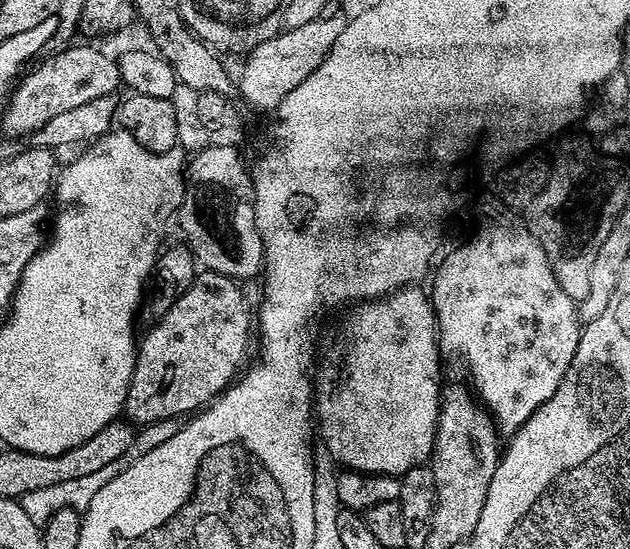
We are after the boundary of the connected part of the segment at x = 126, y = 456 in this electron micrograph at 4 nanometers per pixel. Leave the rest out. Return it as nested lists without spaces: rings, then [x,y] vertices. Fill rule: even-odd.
[[[166,419],[165,421],[155,422],[142,426],[135,434],[135,439],[130,443],[129,448],[121,457],[117,457],[112,464],[105,465],[98,472],[89,473],[88,476],[80,477],[78,480],[65,481],[64,484],[49,486],[47,489],[34,490],[33,493],[27,493],[20,496],[19,502],[25,513],[29,514],[30,520],[34,524],[44,526],[48,520],[62,509],[73,509],[78,513],[85,511],[89,502],[97,495],[98,490],[103,489],[114,477],[129,469],[133,462],[145,457],[145,454],[151,453],[157,446],[163,445],[171,437],[175,437],[182,427],[179,419]]]

